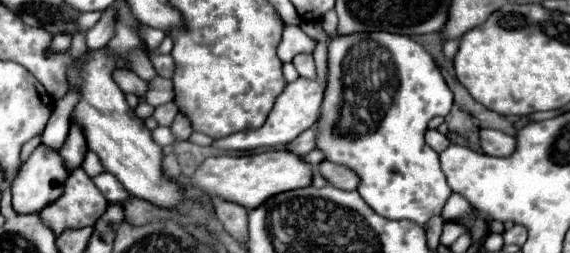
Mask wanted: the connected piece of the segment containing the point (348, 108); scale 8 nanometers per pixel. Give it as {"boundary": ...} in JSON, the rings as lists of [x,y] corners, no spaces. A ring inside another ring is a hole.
{"boundary":[[[346,34],[346,36],[336,36],[336,38],[330,40],[330,46],[328,46],[328,84],[326,84],[324,104],[322,104],[322,112],[320,112],[320,122],[318,122],[320,136],[318,136],[316,148],[326,154],[326,160],[346,164],[354,172],[358,172],[358,176],[362,178],[362,182],[358,186],[358,192],[378,216],[388,218],[388,220],[412,220],[412,222],[424,226],[432,216],[442,212],[448,196],[452,194],[450,186],[446,184],[444,172],[440,168],[438,152],[434,152],[434,150],[430,150],[430,146],[426,146],[424,132],[428,128],[428,122],[434,116],[446,116],[450,112],[452,104],[454,104],[454,94],[448,88],[444,76],[440,74],[440,68],[436,66],[432,56],[426,52],[426,48],[420,46],[418,42],[414,42],[412,38],[406,38],[402,34]]]}

